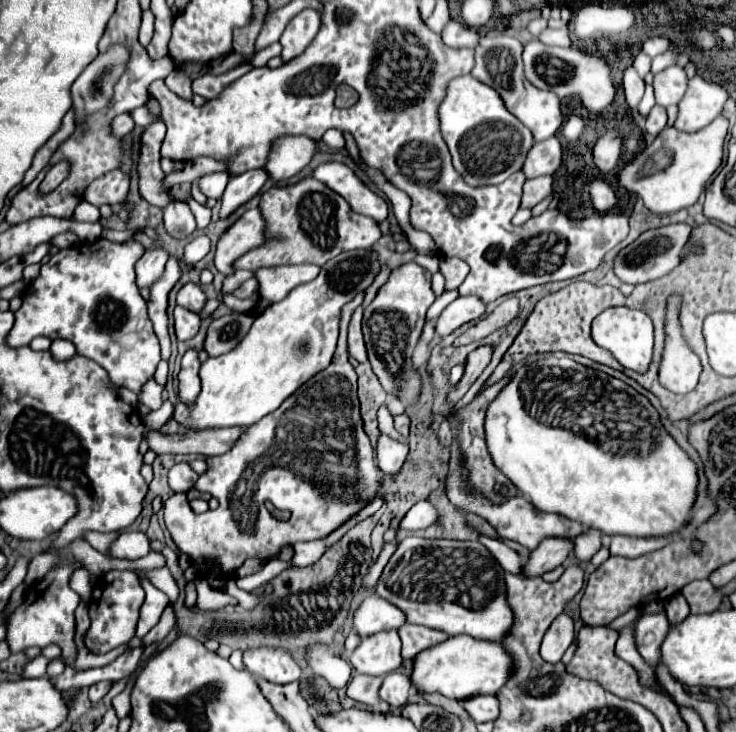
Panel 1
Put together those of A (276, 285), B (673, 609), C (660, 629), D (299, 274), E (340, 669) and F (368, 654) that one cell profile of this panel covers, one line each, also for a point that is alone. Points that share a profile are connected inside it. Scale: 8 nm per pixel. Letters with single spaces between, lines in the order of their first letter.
A D
B
C
E
F

